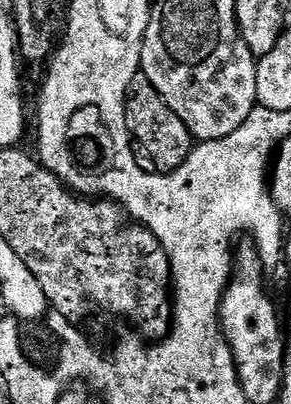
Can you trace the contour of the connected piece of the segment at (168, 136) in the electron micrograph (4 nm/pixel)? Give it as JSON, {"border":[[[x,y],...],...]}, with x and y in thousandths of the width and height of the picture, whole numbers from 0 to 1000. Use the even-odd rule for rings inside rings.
{"border":[[[498,193],[478,196],[450,215],[430,240],[430,257],[426,290],[436,297],[443,334],[457,354],[474,354],[491,381],[515,394],[515,416],[546,428],[601,426],[674,364],[674,349],[653,334],[646,312],[625,300],[619,282],[605,282],[605,272],[591,272],[591,262],[564,252],[557,235]]]}

